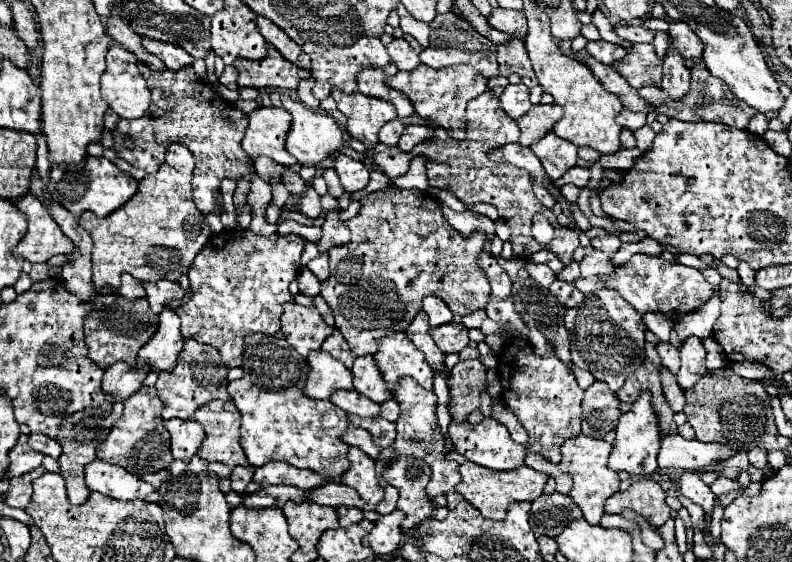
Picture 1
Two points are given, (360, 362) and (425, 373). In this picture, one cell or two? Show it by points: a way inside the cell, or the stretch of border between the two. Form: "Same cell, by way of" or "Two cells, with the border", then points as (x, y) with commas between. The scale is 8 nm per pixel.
Two cells, with the border (373, 356), (374, 364), (378, 369), (378, 372), (381, 372), (382, 378), (385, 380), (387, 389), (393, 392)

